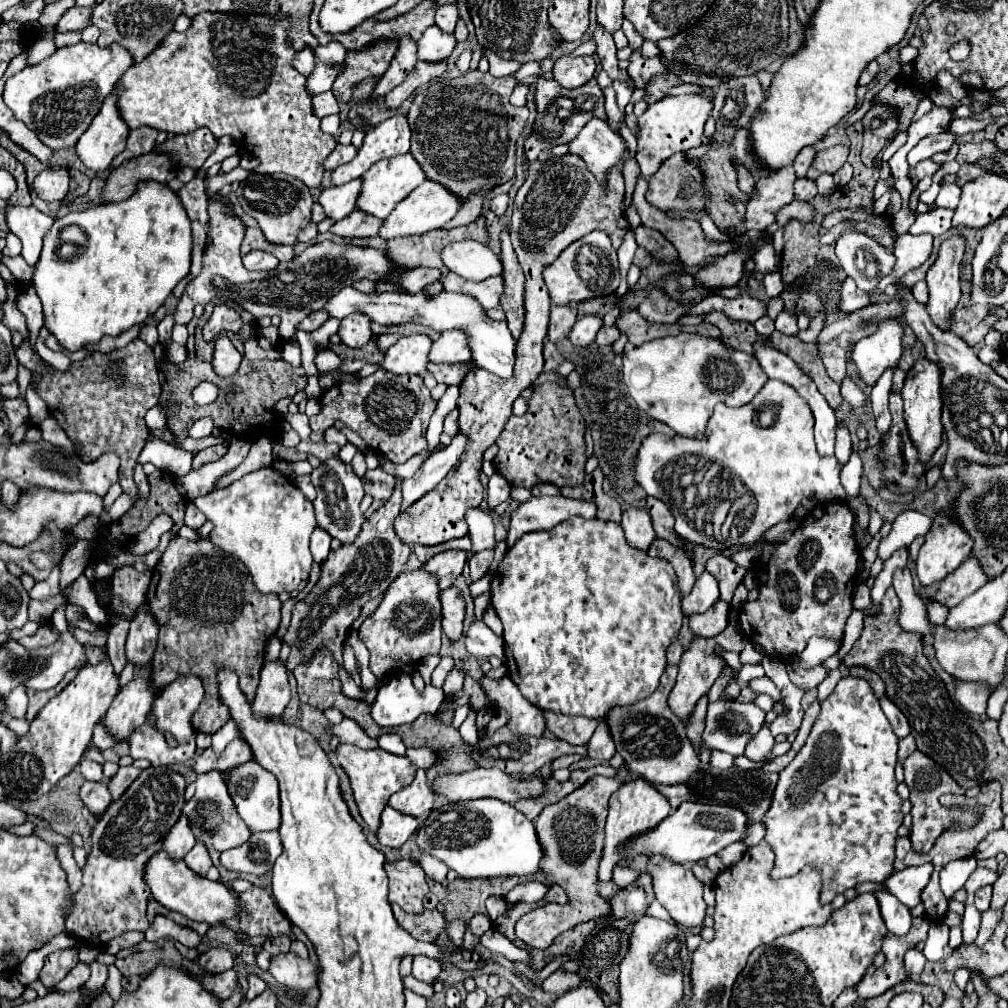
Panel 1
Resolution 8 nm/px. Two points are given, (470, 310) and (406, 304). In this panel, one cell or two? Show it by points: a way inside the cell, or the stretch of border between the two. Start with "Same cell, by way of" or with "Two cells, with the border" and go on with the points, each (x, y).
Same cell, by way of (438, 314)

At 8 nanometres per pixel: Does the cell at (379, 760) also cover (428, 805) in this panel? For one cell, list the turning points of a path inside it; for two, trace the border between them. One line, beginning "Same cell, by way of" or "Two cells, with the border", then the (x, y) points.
Two cells, with the border (388, 806), (388, 799), (394, 793), (407, 787), (414, 781), (417, 768)

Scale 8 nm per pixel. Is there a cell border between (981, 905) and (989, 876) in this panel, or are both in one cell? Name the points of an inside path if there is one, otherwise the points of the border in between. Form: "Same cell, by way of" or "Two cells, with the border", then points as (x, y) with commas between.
Two cells, with the border (973, 903), (976, 893), (982, 887), (985, 887), (989, 884), (993, 884)

